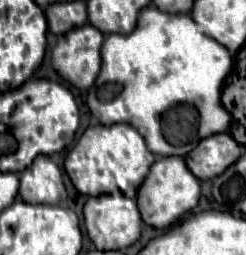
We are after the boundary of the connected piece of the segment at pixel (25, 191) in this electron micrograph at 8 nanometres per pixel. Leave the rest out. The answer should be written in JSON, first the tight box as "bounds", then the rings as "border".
{"bounds":[22,156,66,204],"border":[[[36,156],[22,174],[22,200],[28,204],[58,204],[66,188],[60,168],[48,156]]]}

